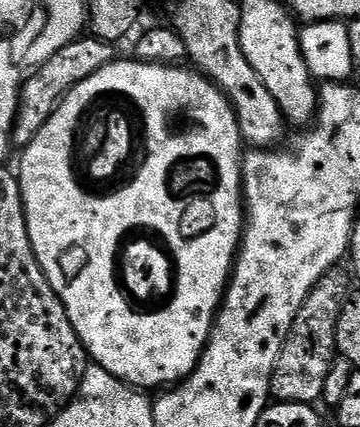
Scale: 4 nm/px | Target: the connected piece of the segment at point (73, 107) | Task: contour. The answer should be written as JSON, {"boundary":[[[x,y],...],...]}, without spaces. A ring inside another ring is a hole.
{"boundary":[[[116,60],[103,66],[97,72],[93,72],[93,76],[89,76],[85,80],[81,80],[81,84],[72,86],[59,107],[53,112],[53,116],[49,116],[49,120],[41,128],[41,132],[37,132],[37,136],[33,141],[25,147],[22,147],[21,154],[23,159],[17,165],[17,177],[19,179],[19,187],[23,193],[23,211],[25,212],[25,220],[29,228],[29,240],[33,244],[33,252],[37,256],[37,260],[41,264],[41,268],[45,272],[45,276],[49,280],[49,284],[53,288],[53,292],[57,292],[59,299],[63,301],[63,307],[67,310],[69,320],[73,324],[73,328],[77,332],[77,336],[83,342],[84,348],[87,350],[88,359],[94,365],[105,368],[105,372],[109,372],[113,376],[117,376],[117,380],[128,382],[129,385],[136,387],[144,392],[158,391],[160,388],[171,388],[176,384],[182,383],[184,378],[188,378],[197,368],[197,364],[203,359],[203,352],[207,348],[207,341],[211,338],[211,328],[215,324],[215,315],[219,313],[219,307],[222,303],[224,293],[227,289],[227,283],[231,280],[233,267],[235,265],[235,255],[239,253],[239,243],[243,241],[243,232],[245,229],[245,203],[243,200],[243,164],[241,155],[245,150],[243,133],[239,130],[239,118],[235,114],[235,107],[231,105],[231,101],[223,95],[223,91],[204,75],[196,75],[195,82],[189,86],[171,86],[167,90],[164,82],[165,78],[159,75],[153,75],[147,78],[147,102],[139,102],[139,98],[135,98],[135,94],[131,94],[131,90],[123,91],[123,78],[127,78],[133,70],[133,60]],[[179,110],[183,110],[183,118],[187,118],[187,114],[191,114],[191,118],[195,118],[195,122],[199,122],[199,126],[195,126],[195,130],[191,128],[183,128],[183,126],[167,126],[167,118],[175,118],[175,114],[179,114]]]}

